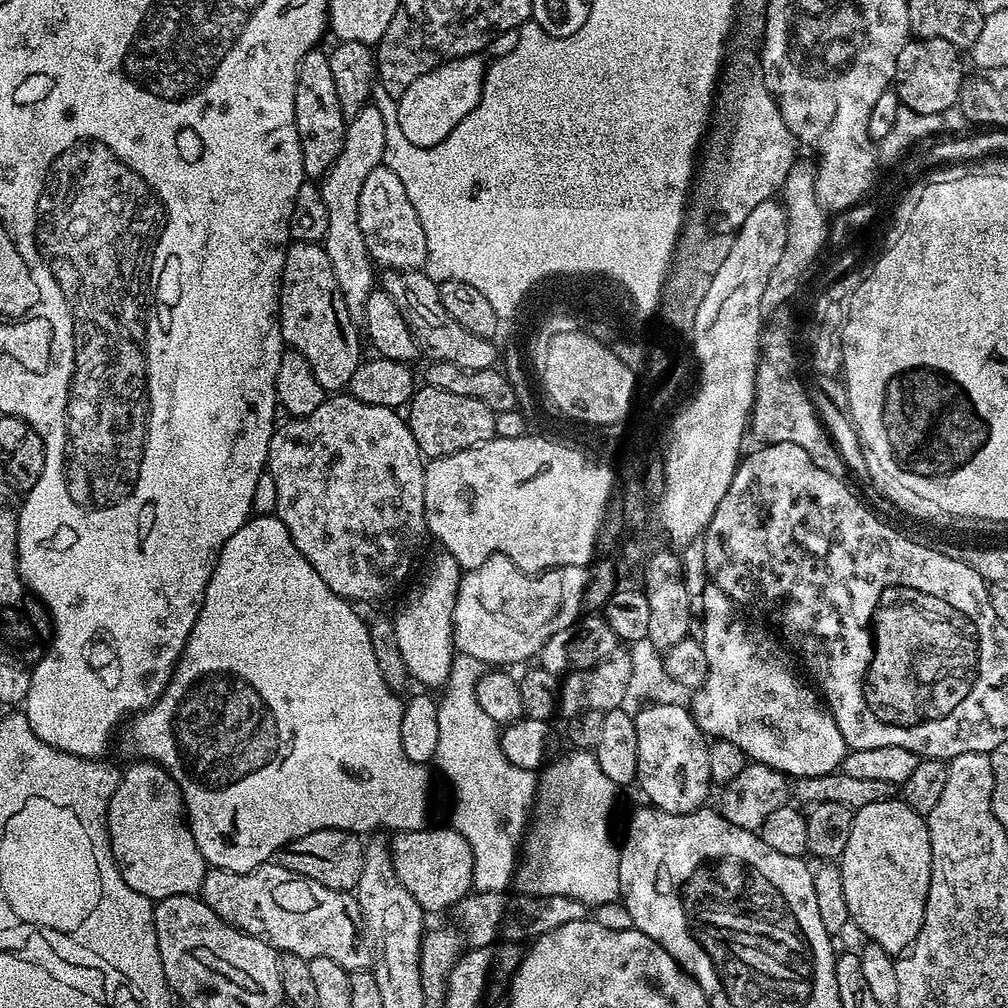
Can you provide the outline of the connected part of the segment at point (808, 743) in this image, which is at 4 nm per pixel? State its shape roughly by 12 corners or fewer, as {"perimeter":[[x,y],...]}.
{"perimeter":[[709,582],[705,737],[789,778],[846,755],[775,635]]}

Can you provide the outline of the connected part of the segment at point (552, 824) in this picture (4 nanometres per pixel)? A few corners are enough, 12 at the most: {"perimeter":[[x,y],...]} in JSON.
{"perimeter":[[452,657],[434,761],[482,892],[620,899],[592,750],[514,766]]}

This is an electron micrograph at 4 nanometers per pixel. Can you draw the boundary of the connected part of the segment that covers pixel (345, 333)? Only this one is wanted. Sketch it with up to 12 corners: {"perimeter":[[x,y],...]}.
{"perimeter":[[323,243],[288,245],[280,333],[325,393],[347,389],[362,336]]}

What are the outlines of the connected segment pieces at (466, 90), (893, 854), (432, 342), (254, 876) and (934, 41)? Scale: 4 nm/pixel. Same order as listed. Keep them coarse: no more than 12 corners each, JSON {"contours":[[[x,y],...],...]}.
{"contours":[[[458,56],[414,78],[398,126],[433,148],[478,106],[485,57]],[[900,798],[852,818],[851,923],[899,954],[924,925],[927,819]],[[427,271],[379,277],[429,361],[497,363],[492,340],[458,326]],[[279,862],[209,867],[199,895],[279,953],[372,967],[351,891]],[[942,38],[909,39],[894,91],[917,116],[960,103],[961,49]]]}

